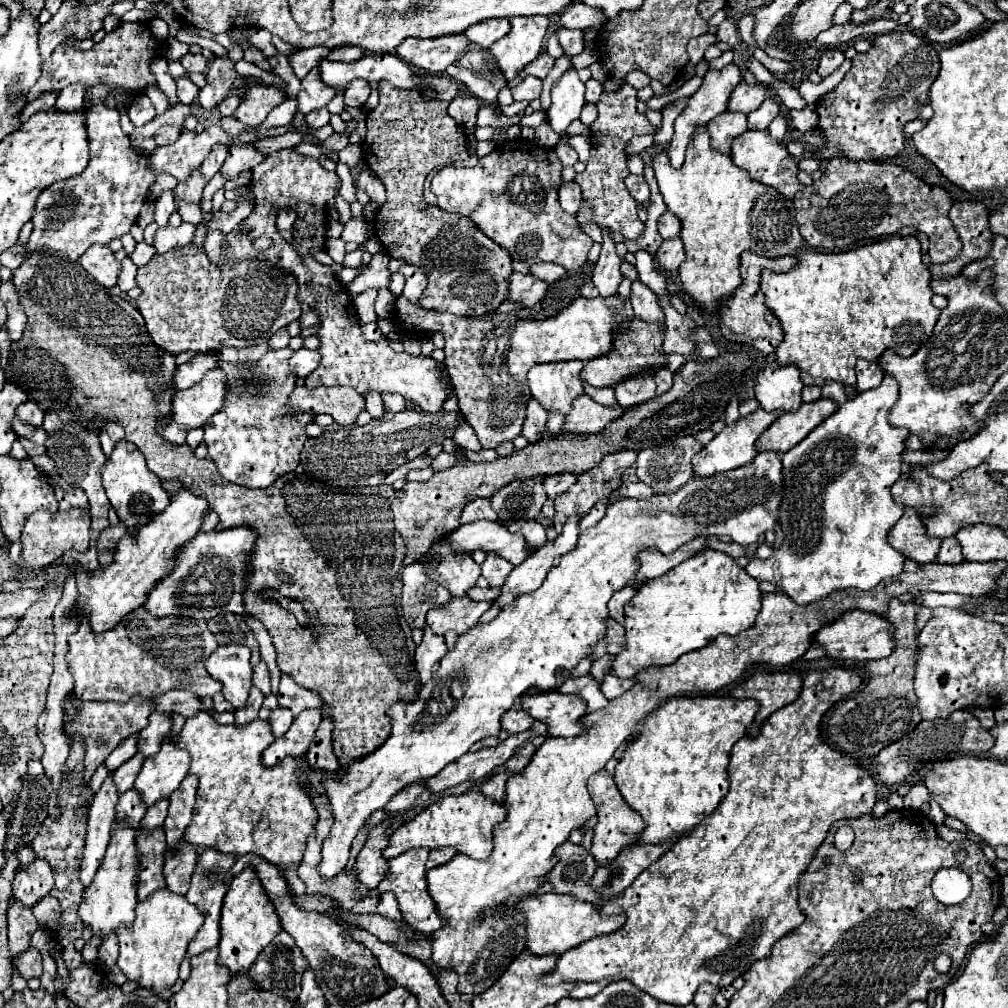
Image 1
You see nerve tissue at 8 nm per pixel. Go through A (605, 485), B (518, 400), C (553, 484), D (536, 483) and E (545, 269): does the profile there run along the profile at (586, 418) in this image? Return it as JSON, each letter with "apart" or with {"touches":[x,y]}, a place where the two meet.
{"A":"apart","B":"apart","C":"apart","D":"apart","E":"apart"}

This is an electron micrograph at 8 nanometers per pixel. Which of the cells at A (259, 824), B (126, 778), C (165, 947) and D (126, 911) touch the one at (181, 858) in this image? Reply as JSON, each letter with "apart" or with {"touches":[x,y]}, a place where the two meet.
{"A":{"touches":[191,843]},"B":"apart","C":{"touches":[174,891]},"D":"apart"}

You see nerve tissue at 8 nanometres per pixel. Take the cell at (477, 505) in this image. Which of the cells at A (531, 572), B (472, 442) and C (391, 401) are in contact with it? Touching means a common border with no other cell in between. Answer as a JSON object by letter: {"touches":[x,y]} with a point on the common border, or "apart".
{"A":"apart","B":"apart","C":"apart"}

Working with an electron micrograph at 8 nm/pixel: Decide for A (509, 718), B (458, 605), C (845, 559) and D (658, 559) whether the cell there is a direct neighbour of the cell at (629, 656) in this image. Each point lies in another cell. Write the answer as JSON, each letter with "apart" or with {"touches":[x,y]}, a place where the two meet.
{"A":"apart","B":"apart","C":{"touches":[752,575]},"D":{"touches":[675,566]}}

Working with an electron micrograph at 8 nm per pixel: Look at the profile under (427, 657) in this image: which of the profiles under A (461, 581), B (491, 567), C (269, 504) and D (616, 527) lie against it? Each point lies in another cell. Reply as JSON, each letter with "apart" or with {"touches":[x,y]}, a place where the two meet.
{"A":"apart","B":"apart","C":{"touches":[415,667]},"D":{"touches":[437,668]}}

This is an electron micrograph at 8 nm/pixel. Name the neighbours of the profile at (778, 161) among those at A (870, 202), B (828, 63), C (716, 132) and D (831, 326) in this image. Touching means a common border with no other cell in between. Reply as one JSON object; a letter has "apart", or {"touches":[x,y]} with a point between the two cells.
{"A":{"touches":[798,191]},"B":"apart","C":{"touches":[733,139]},"D":"apart"}

